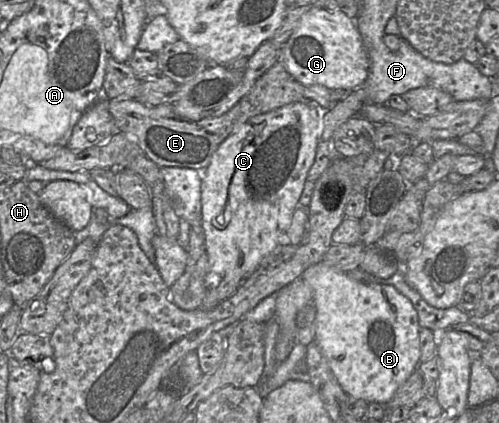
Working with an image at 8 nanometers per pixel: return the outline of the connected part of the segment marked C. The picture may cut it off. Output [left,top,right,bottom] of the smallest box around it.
[201,101,327,288]

